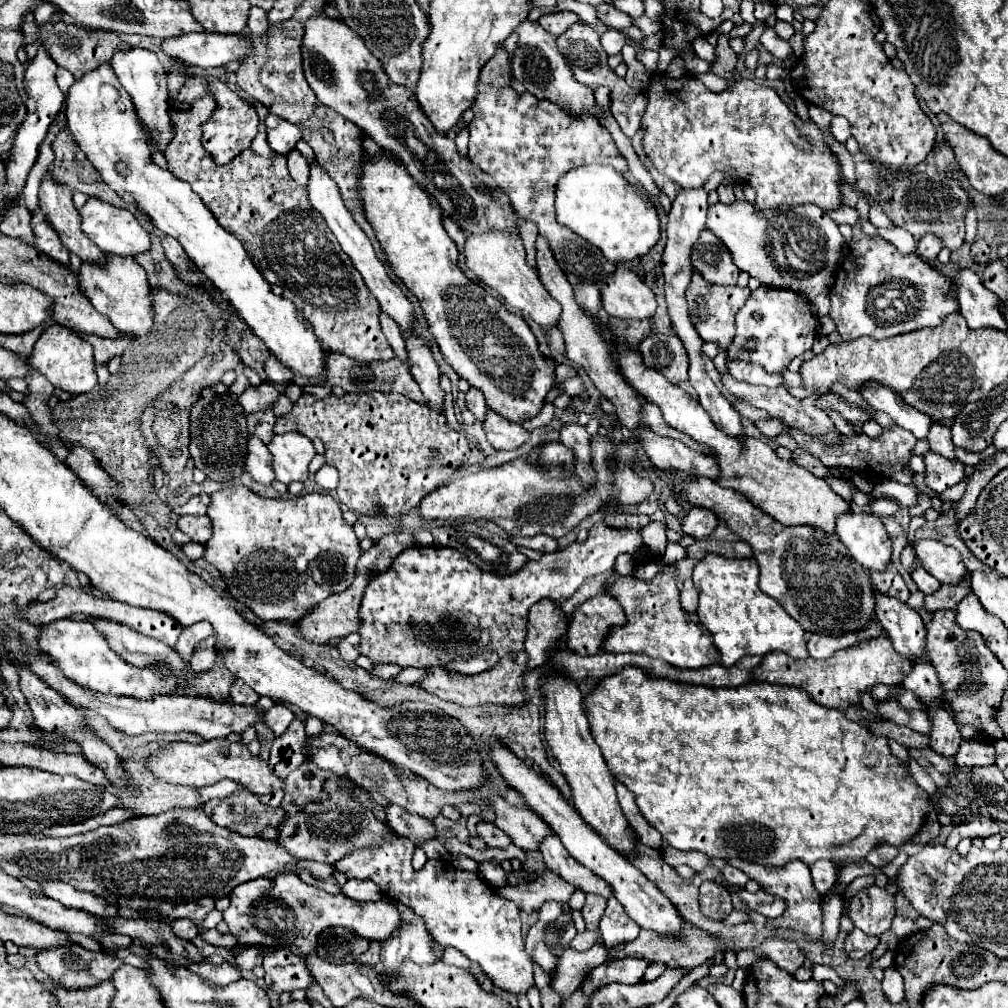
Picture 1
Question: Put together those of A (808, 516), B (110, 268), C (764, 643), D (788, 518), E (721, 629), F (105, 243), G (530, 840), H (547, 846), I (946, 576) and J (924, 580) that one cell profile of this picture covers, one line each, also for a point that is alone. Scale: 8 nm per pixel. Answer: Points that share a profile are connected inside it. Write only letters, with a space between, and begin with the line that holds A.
A D
B
C E
F
G
H
I
J

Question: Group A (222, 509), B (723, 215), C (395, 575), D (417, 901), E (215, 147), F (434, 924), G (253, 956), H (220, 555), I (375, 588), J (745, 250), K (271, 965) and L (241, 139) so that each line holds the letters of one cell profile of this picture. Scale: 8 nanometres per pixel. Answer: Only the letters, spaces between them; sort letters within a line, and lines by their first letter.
A H
B J
C I
D F
E L
G
K

